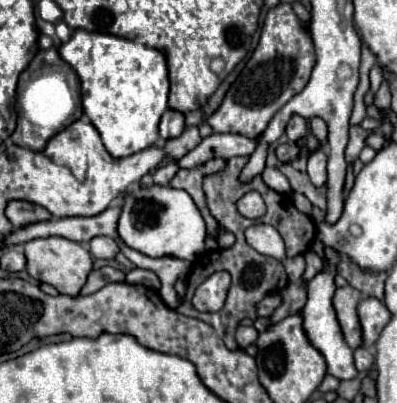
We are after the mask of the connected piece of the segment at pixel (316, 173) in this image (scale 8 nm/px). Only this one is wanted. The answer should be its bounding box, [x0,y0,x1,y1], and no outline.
[308,150,328,186]

